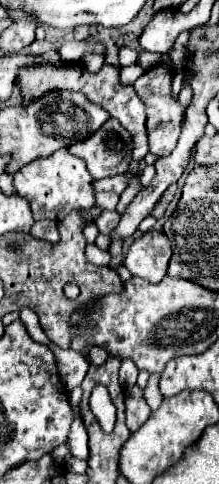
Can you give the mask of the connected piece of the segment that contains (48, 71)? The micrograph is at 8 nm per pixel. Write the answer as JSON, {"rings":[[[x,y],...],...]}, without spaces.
{"rings":[[[49,62],[45,64],[35,64],[29,68],[21,68],[17,74],[17,86],[21,88],[21,104],[29,104],[31,100],[37,100],[39,96],[47,92],[59,92],[59,90],[69,90],[69,92],[83,92],[93,104],[99,104],[105,112],[109,112],[111,118],[117,118],[123,128],[129,130],[133,136],[133,160],[131,160],[131,172],[127,176],[113,176],[113,178],[103,178],[95,182],[95,192],[99,190],[111,190],[115,194],[121,194],[133,178],[139,176],[139,162],[145,158],[149,152],[147,148],[147,134],[145,134],[145,104],[139,100],[137,92],[133,86],[123,86],[119,80],[119,66],[113,64],[103,64],[99,72],[89,72],[81,62],[75,64],[65,64],[65,66],[53,66]]]}

